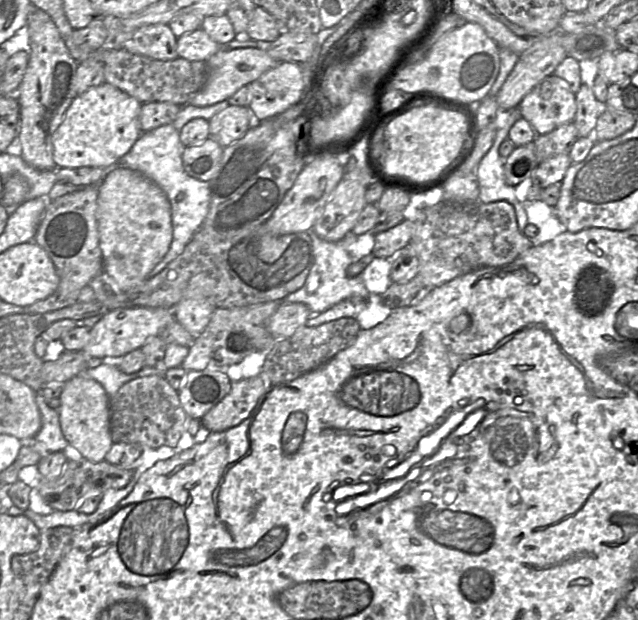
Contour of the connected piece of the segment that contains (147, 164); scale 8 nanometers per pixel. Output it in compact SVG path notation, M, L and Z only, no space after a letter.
M226 100L207 107L197 107L186 104L172 124L163 125L154 130L143 132L132 148L120 158L116 165L138 171L153 181L163 190L171 205L172 242L166 255L150 272L149 278L159 274L184 251L209 211L211 198L209 182L195 179L185 172L182 162L182 154L185 146L180 140L180 131L182 127L192 119L203 118L209 121L213 115L228 106L229 102Z

